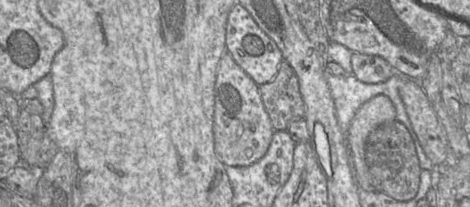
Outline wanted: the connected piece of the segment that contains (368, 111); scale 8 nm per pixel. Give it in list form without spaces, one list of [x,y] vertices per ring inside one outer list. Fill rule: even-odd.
[[[376,95],[356,112],[348,133],[348,161],[360,188],[375,191],[365,161],[365,144],[369,134],[379,126],[396,120],[396,109],[389,97]]]

